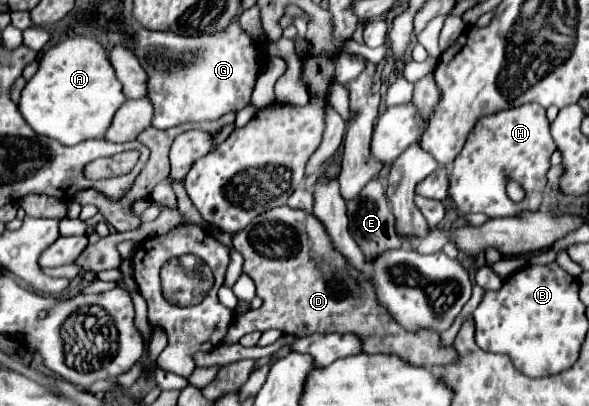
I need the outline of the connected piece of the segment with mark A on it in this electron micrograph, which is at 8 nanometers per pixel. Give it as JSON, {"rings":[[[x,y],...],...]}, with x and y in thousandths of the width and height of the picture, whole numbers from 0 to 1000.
{"rings":[[[115,94],[92,118],[85,118],[71,148],[65,177],[54,187],[54,197],[41,212],[37,241],[34,241],[34,276],[41,296],[58,315],[58,325],[71,335],[88,335],[102,355],[122,360],[136,355],[153,340],[177,340],[180,320],[190,305],[190,291],[197,271],[214,251],[214,236],[207,227],[207,207],[197,192],[194,167],[187,163],[183,128],[153,94]]]}

